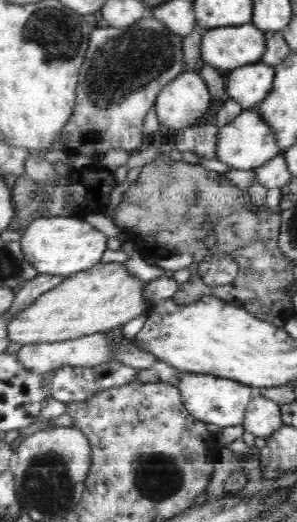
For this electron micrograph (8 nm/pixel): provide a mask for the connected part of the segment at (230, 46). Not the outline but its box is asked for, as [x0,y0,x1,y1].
[201,23,265,71]

